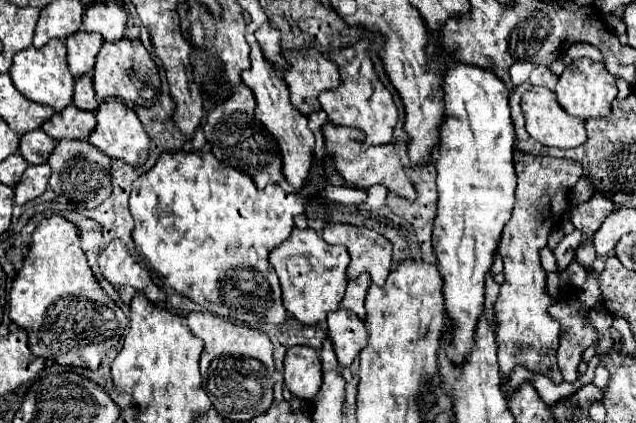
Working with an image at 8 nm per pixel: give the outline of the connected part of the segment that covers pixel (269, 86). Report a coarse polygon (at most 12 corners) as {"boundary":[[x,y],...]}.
{"boundary":[[248,40],[252,66],[240,74],[254,116],[278,142],[286,184],[298,192],[314,164],[308,118],[288,84]]}

